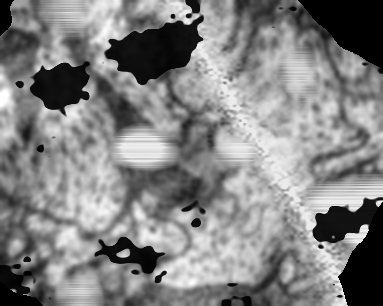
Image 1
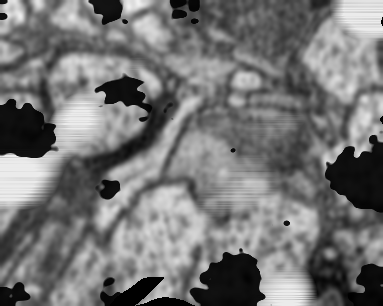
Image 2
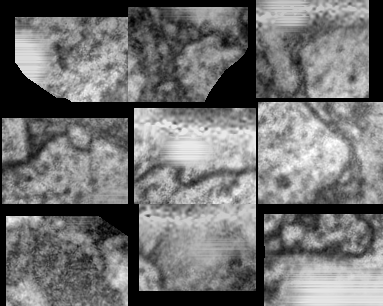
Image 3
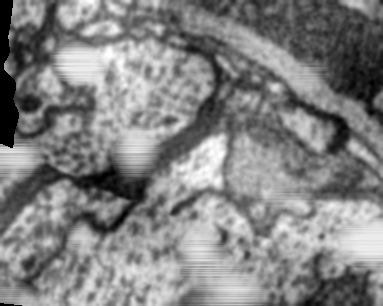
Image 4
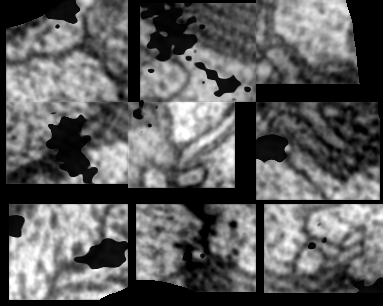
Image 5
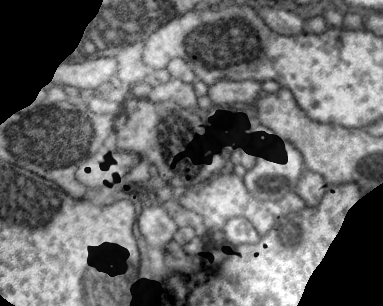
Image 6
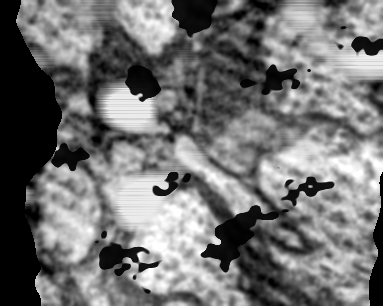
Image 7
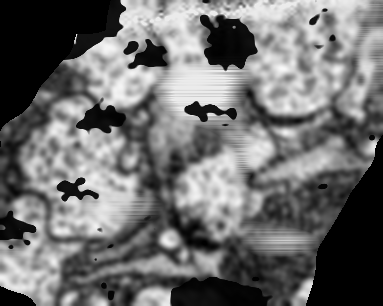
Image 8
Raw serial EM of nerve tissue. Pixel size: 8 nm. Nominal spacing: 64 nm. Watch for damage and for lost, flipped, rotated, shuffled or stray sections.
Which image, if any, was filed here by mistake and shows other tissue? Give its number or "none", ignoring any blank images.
6

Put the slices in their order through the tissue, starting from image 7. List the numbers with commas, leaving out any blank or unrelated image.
7, 2, 3, 4, 8, 5, 1

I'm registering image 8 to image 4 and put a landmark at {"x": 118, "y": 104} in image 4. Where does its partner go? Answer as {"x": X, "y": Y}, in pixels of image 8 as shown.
{"x": 298, "y": 20}

